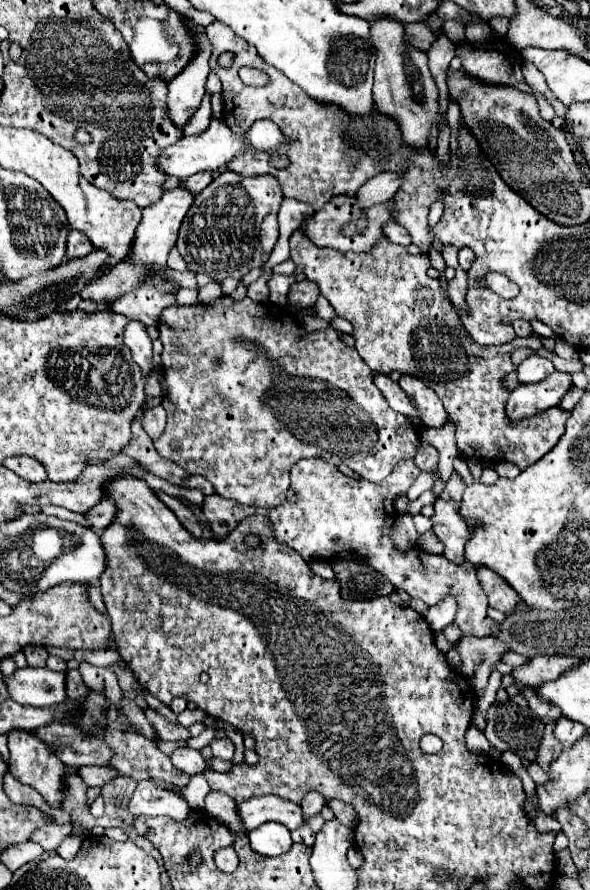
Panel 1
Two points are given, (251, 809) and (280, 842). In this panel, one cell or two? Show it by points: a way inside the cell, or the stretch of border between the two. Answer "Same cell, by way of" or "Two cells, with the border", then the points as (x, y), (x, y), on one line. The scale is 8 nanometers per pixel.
Two cells, with the border (249, 831), (259, 828), (260, 826), (262, 826), (262, 824), (280, 823), (283, 824), (286, 828), (288, 828), (288, 830), (290, 830), (291, 832)

